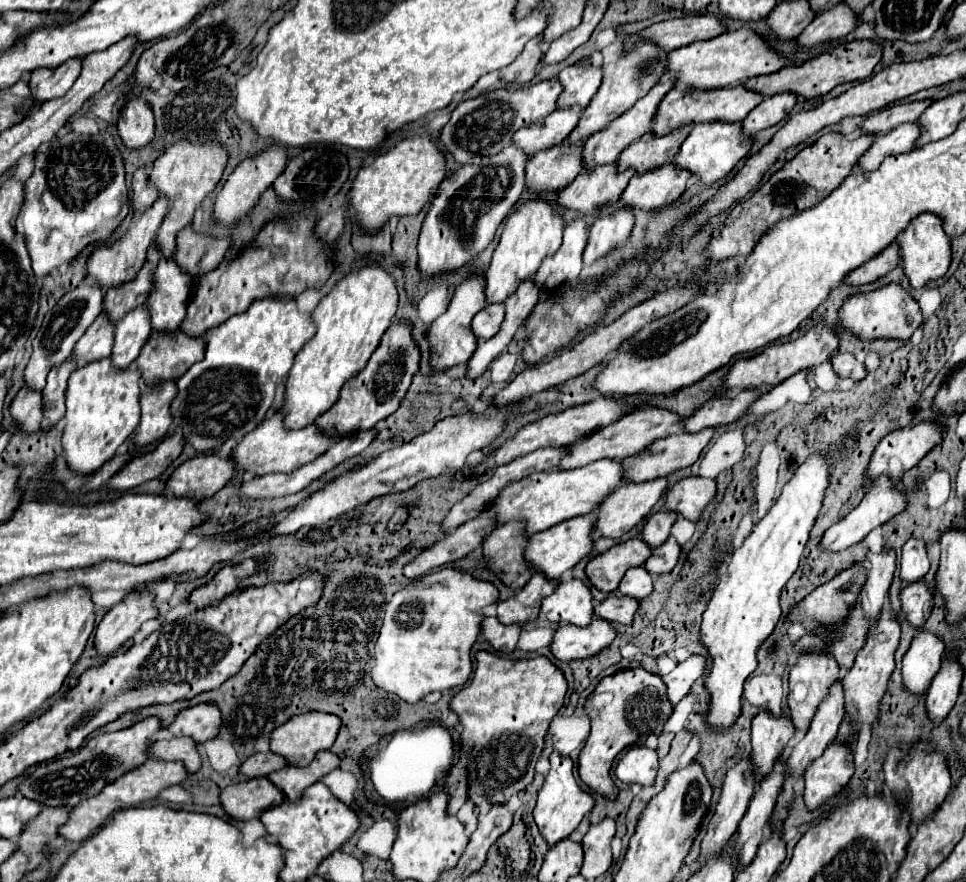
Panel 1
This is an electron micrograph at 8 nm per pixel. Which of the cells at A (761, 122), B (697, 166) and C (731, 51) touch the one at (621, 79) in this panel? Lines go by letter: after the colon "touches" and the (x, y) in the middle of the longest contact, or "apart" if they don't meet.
A: apart
B: apart
C: touches (664, 62)

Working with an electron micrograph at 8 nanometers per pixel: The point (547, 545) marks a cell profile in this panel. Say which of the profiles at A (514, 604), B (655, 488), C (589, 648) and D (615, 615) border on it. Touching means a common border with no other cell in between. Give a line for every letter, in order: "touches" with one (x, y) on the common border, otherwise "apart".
A: touches (546, 575)
B: touches (596, 522)
C: apart
D: apart

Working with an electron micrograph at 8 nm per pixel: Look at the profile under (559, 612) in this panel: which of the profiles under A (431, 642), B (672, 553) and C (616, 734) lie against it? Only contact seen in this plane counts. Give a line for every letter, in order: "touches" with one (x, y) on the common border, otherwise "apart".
A: apart
B: apart
C: apart

